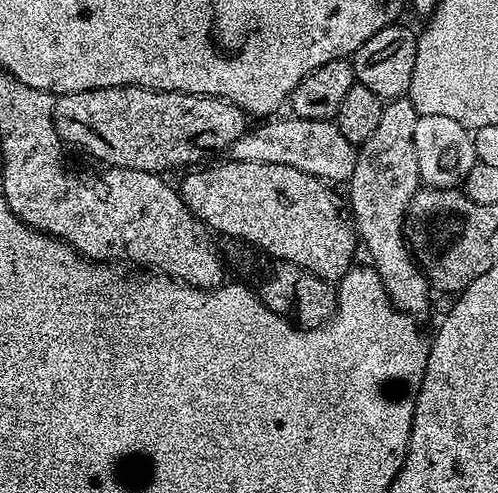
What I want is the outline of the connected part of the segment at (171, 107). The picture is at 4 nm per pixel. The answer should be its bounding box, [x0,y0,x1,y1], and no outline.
[52,86,246,173]

